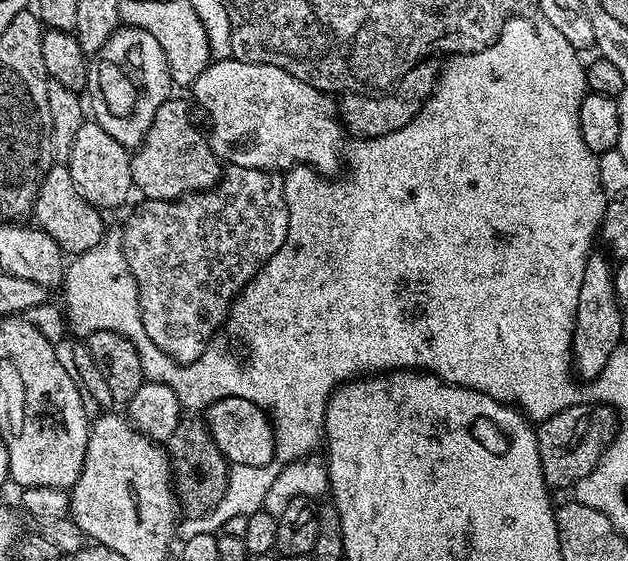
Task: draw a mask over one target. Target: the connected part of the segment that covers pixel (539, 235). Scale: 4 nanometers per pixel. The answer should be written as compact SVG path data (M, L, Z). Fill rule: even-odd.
M510 17L510 19L509 19L509 20L508 20L508 21L506 21L506 23L504 23L504 24L503 24L503 26L501 26L501 28L500 28L500 29L499 29L499 32L498 32L498 34L497 34L497 36L496 36L496 37L495 37L495 38L494 38L494 40L492 40L492 41L495 41L495 40L496 40L496 41L495 41L495 42L493 42L493 43L492 43L492 45L491 45L491 42L490 42L490 43L487 43L487 44L484 44L484 46L483 46L483 48L481 48L481 49L478 49L478 51L477 51L477 52L475 52L475 53L460 53L460 54L458 54L458 55L451 55L451 56L448 56L448 57L447 57L447 58L446 58L446 60L444 60L444 61L447 61L447 62L445 62L445 63L444 63L444 62L442 62L442 65L441 65L441 68L440 68L440 71L439 71L439 82L437 82L437 83L436 83L436 84L435 84L435 89L434 89L434 90L433 90L433 92L431 92L431 96L430 96L430 97L428 97L428 98L427 98L427 100L426 100L426 101L424 101L424 102L423 102L423 106L422 106L422 107L420 107L420 108L419 108L419 110L418 110L418 111L417 111L417 115L416 115L416 116L415 116L415 117L414 117L414 118L413 118L413 119L409 119L409 123L405 123L405 127L401 127L401 131L393 131L393 132L392 132L392 133L390 133L390 134L389 134L389 135L381 135L381 136L380 136L380 137L365 137L365 138L362 138L362 139L359 139L359 140L356 140L356 141L355 141L355 142L354 142L354 144L355 144L355 146L353 146L353 147L352 147L352 149L351 149L351 150L349 150L349 149L350 149L350 148L348 148L348 149L347 149L347 150L346 150L346 153L345 153L345 161L346 161L346 164L347 164L347 161L348 161L348 163L349 163L349 164L351 164L351 166L349 166L349 167L348 167L348 169L347 169L347 174L345 174L345 175L344 175L344 177L343 177L343 178L341 178L341 179L340 179L340 181L331 181L331 180L335 180L335 179L328 179L328 178L327 178L327 177L326 177L326 176L323 176L323 175L320 175L320 174L318 174L318 173L316 173L316 172L315 172L315 170L313 170L313 169L311 169L311 168L309 168L309 166L308 166L308 165L296 165L296 166L294 166L294 167L291 167L291 168L288 168L288 169L287 169L287 170L286 170L286 171L287 171L287 172L288 172L288 173L285 173L285 176L284 176L284 177L283 177L283 194L284 194L284 195L285 195L285 203L286 203L286 204L287 204L287 234L286 234L286 235L285 235L285 241L284 241L284 242L283 242L283 243L281 243L281 247L280 247L280 248L279 248L279 249L278 249L278 251L277 251L277 252L276 252L276 253L275 253L275 254L273 254L273 255L272 255L272 257L270 257L270 258L269 258L269 260L268 260L268 261L267 261L267 262L265 262L265 264L263 264L263 268L262 268L262 269L260 269L260 270L259 270L259 272L258 272L258 273L256 273L256 274L255 274L255 278L253 278L253 279L252 279L252 280L251 280L251 282L249 282L249 283L248 283L248 285L247 285L247 286L245 286L245 288L244 288L244 289L243 289L243 290L242 290L242 291L241 291L241 292L239 292L239 295L238 295L238 297L236 297L236 298L235 298L235 300L234 300L234 301L232 301L232 302L231 302L231 307L230 307L230 310L229 310L229 312L228 312L228 314L227 314L227 319L226 319L226 322L225 322L225 333L228 333L228 335L229 335L229 336L231 336L231 337L236 337L236 339L237 339L237 340L239 340L239 341L240 341L240 343L241 343L241 344L243 344L243 345L244 345L244 347L245 347L245 348L247 348L247 349L248 349L248 351L249 351L249 352L251 352L251 357L247 357L247 358L245 358L245 359L244 359L244 361L243 361L243 362L239 362L239 361L238 361L238 359L237 359L237 358L235 358L235 357L234 357L234 355L233 355L233 354L231 354L231 353L230 353L230 351L229 351L229 350L227 350L227 349L215 349L215 347L209 347L209 348L207 348L207 349L206 349L206 350L205 350L205 351L204 351L204 352L203 352L203 354L202 354L202 355L200 355L200 356L199 356L199 358L198 358L198 359L197 359L197 360L195 360L195 362L193 362L193 363L192 363L192 365L180 365L180 364L179 364L179 362L178 362L178 361L174 361L174 360L173 360L173 358L172 358L172 357L170 357L170 356L169 356L169 355L165 355L165 354L164 354L164 353L162 353L162 351L161 351L161 350L160 350L160 349L159 349L159 348L158 348L158 347L157 347L157 346L155 346L155 344L154 344L154 343L153 343L153 339L149 339L149 335L145 335L145 327L144 327L144 326L143 326L143 324L142 324L142 323L141 323L141 307L140 307L140 306L139 306L139 292L138 292L138 291L137 291L137 279L133 279L133 275L132 275L132 274L131 274L131 272L130 272L130 271L129 271L129 267L128 267L128 266L127 266L127 261L126 261L126 259L125 259L125 258L124 258L124 257L123 257L123 246L122 246L122 244L121 244L121 241L120 241L120 238L119 238L119 237L118 237L118 236L115 236L115 237L111 237L111 235L107 235L107 236L104 236L104 239L103 239L103 242L102 242L102 243L101 243L101 244L99 244L99 245L98 245L98 246L97 246L97 247L95 247L95 248L93 248L93 249L90 249L90 250L89 250L89 251L87 251L87 252L85 252L85 253L81 253L81 254L78 254L78 255L75 255L75 256L72 256L72 257L71 257L71 258L70 258L70 261L69 261L69 264L68 264L68 265L67 265L67 266L66 266L66 269L65 269L65 272L64 272L64 274L63 274L63 283L62 283L62 286L61 286L61 294L62 294L62 293L63 293L63 305L64 305L64 306L63 306L63 305L62 305L62 308L63 308L63 309L64 309L64 310L65 310L65 320L66 320L66 323L67 323L67 328L68 328L68 330L70 330L70 332L71 332L71 333L72 333L72 334L73 334L73 333L74 333L74 332L75 332L75 333L76 333L76 335L77 335L77 336L79 336L79 337L76 337L76 338L79 338L79 339L85 339L85 338L86 338L86 337L87 337L87 336L89 336L89 335L90 335L90 333L92 333L92 332L93 332L93 331L113 331L113 332L114 332L114 333L120 333L120 334L121 334L121 335L125 335L125 339L129 339L129 340L130 340L130 341L131 341L131 342L132 342L132 343L133 343L133 347L137 347L137 355L138 355L138 356L139 356L139 358L140 358L140 359L141 359L141 371L142 371L142 372L143 372L143 376L144 376L144 378L146 378L146 380L148 380L148 381L152 381L152 382L153 382L153 383L159 383L159 384L161 384L161 385L168 385L168 386L169 386L169 387L170 387L170 388L171 388L171 389L172 389L172 390L173 390L173 391L174 391L174 393L175 393L175 394L176 394L176 395L177 395L177 399L178 399L178 400L179 400L179 404L180 404L180 406L182 406L182 408L183 408L183 409L184 409L184 410L187 410L187 411L205 411L205 410L207 410L207 409L208 409L208 408L209 408L209 407L210 407L210 405L212 405L212 404L213 404L213 403L217 403L217 402L218 402L218 401L220 401L220 400L221 400L221 399L225 399L225 398L226 398L226 397L236 397L236 398L237 398L237 399L249 399L249 400L250 400L250 401L252 401L252 402L253 402L253 403L257 403L257 407L261 407L261 408L262 408L262 409L263 409L263 410L264 410L264 411L266 411L266 412L267 412L267 413L268 413L268 414L269 414L269 416L270 416L270 419L271 419L271 428L272 428L272 429L274 429L274 430L275 430L275 454L274 454L274 455L273 455L273 459L272 459L272 460L271 460L271 461L270 461L270 462L269 462L269 463L265 463L265 464L264 464L264 465L262 465L262 466L261 466L261 467L245 467L245 466L244 466L244 465L231 465L231 466L230 466L230 468L228 468L228 471L227 471L227 482L226 482L226 483L225 483L225 496L223 496L223 497L222 497L222 499L221 499L221 503L217 503L217 507L213 507L213 511L209 511L209 512L208 512L208 513L206 513L206 514L205 514L205 515L204 515L204 516L203 516L203 517L189 517L189 518L186 518L186 519L183 519L183 520L180 520L180 521L179 521L179 522L178 522L178 525L177 525L177 533L178 533L178 536L179 536L179 537L180 537L180 538L183 538L183 539L186 539L186 538L188 538L188 537L192 537L192 536L193 536L193 535L205 535L205 534L206 534L206 533L214 533L214 534L218 534L218 533L219 533L219 532L220 532L220 530L222 530L222 528L223 528L223 525L224 525L224 524L225 524L225 523L229 523L229 519L233 519L233 515L241 515L241 516L242 516L242 517L245 517L245 518L248 518L248 517L252 517L252 516L253 516L253 515L254 515L254 514L255 514L255 513L258 513L258 512L260 512L260 510L262 510L262 509L263 509L263 508L264 508L264 501L265 501L265 499L266 499L266 492L267 492L267 491L269 491L269 489L270 489L270 487L272 487L272 486L273 486L273 483L274 483L274 480L275 480L275 479L277 479L277 475L280 475L280 473L281 473L281 471L282 471L282 469L283 469L283 468L285 468L285 467L286 467L286 466L287 466L287 465L289 465L289 464L291 464L291 463L293 463L293 462L294 462L294 461L297 461L297 460L301 460L301 459L303 459L303 458L306 458L306 457L307 457L307 456L308 456L308 455L311 455L311 454L314 454L314 453L315 453L315 452L316 452L316 451L314 451L314 449L315 449L315 448L317 448L317 447L318 447L318 445L319 445L319 448L320 448L320 445L321 445L321 438L322 438L322 437L323 437L323 436L324 436L324 433L325 433L325 430L324 430L324 428L323 428L323 417L324 417L324 415L326 415L326 414L327 414L327 401L328 401L328 399L329 399L329 398L330 398L330 397L331 397L331 394L332 394L332 393L334 393L334 392L335 392L335 390L336 390L336 389L338 389L338 388L339 388L339 386L340 386L340 385L343 385L343 384L344 384L344 383L346 383L346 381L353 381L353 380L356 380L356 379L363 379L363 378L366 378L366 377L367 377L367 376L368 376L368 375L382 375L382 374L385 374L385 373L390 373L390 372L392 372L392 371L398 371L398 370L400 370L400 369L409 369L409 370L412 370L412 371L426 371L426 372L429 372L429 373L431 373L431 374L433 374L433 375L434 375L434 377L440 377L440 378L441 378L441 379L442 379L442 381L445 381L445 382L447 382L447 384L449 384L449 385L460 385L460 386L461 386L461 387L465 387L465 388L466 388L466 389L475 389L475 390L476 390L476 391L477 391L477 392L479 392L479 393L487 393L487 394L488 394L488 395L489 395L489 396L490 396L490 397L492 397L492 398L493 398L493 399L497 399L497 400L498 400L498 401L501 401L501 402L504 402L504 403L514 403L514 404L515 404L515 405L516 405L516 406L518 406L518 408L519 408L519 409L520 409L520 410L522 410L522 412L523 412L523 413L524 413L524 414L526 414L526 416L527 416L527 417L528 417L528 418L530 418L530 420L531 420L531 421L532 421L532 422L535 422L535 423L538 423L538 422L541 422L541 421L544 421L544 420L545 420L545 419L549 419L549 418L550 418L550 417L552 417L552 416L553 416L553 415L557 415L557 414L558 414L558 413L560 413L560 412L561 412L561 411L565 411L565 410L566 410L566 409L568 409L568 408L569 408L569 407L573 407L573 406L574 406L574 405L581 405L581 404L584 404L584 401L585 401L585 397L583 397L583 389L582 389L582 387L581 387L581 386L579 386L579 385L578 385L578 383L579 383L579 384L580 384L580 382L579 382L579 381L578 381L578 380L575 380L575 381L576 381L576 382L575 382L575 381L571 381L571 377L572 377L572 378L573 378L573 358L572 358L572 355L571 355L571 340L572 340L572 339L573 339L573 331L574 331L574 330L575 330L575 312L576 312L576 311L577 311L577 294L578 294L578 293L579 293L579 292L580 292L580 291L581 291L581 275L585 275L585 263L586 263L586 262L587 262L587 255L588 255L588 253L590 253L590 252L592 252L592 249L593 249L593 245L591 245L591 239L592 239L592 238L593 238L593 237L594 237L594 235L595 235L595 237L596 237L596 235L597 235L597 232L598 232L598 231L599 231L599 230L600 230L600 227L601 227L601 226L602 226L602 224L603 224L603 213L604 213L604 212L605 212L605 210L607 210L607 202L608 202L608 200L609 200L609 197L608 197L608 194L606 194L606 193L604 193L604 191L603 191L603 185L602 185L602 183L601 183L601 182L599 182L599 158L598 158L598 156L596 156L596 154L594 154L594 153L591 153L591 152L590 152L590 151L589 151L589 147L585 147L585 143L584 143L584 142L583 142L583 140L582 140L582 139L581 139L581 133L580 133L580 127L579 127L579 108L580 108L580 107L581 107L581 103L582 103L582 102L583 102L583 98L584 98L584 97L586 97L586 96L587 96L587 94L588 94L588 92L589 92L589 90L588 90L588 87L587 87L587 71L586 71L586 68L585 68L585 65L584 65L584 62L583 62L583 61L582 61L582 60L581 60L581 61L580 61L580 62L579 62L579 57L580 57L580 54L579 54L579 53L578 53L578 52L577 52L577 51L576 51L576 49L574 49L574 48L573 48L573 47L572 47L572 45L571 45L571 44L570 44L570 43L569 43L569 39L565 39L565 35L561 35L561 31L557 31L557 27L553 27L553 23L549 23L549 22L548 22L548 21L544 21L544 20L542 20L542 19L534 19L534 20L535 20L535 21L523 21L523 20L527 20L527 19L520 19L520 18L519 18L519 17Z

